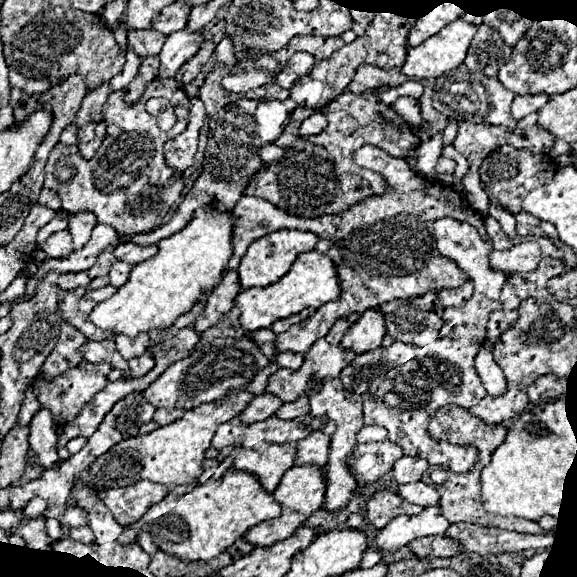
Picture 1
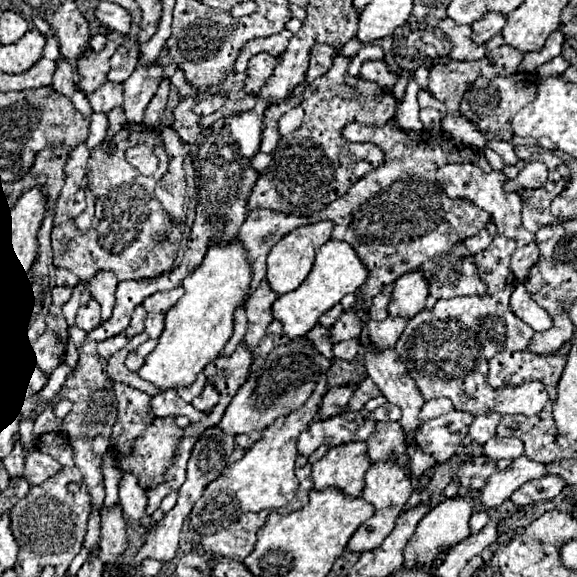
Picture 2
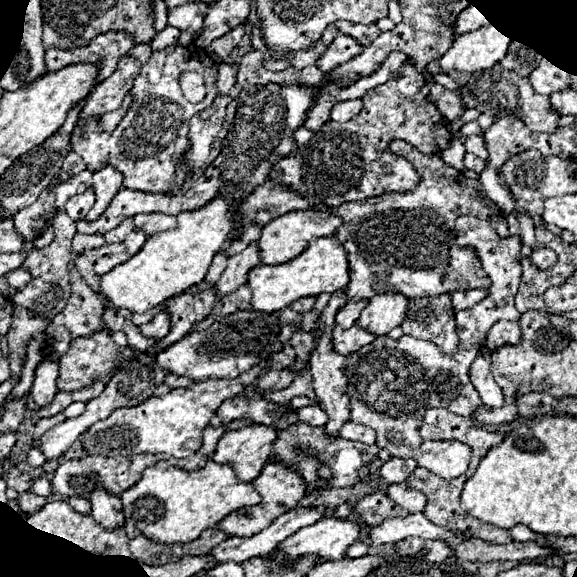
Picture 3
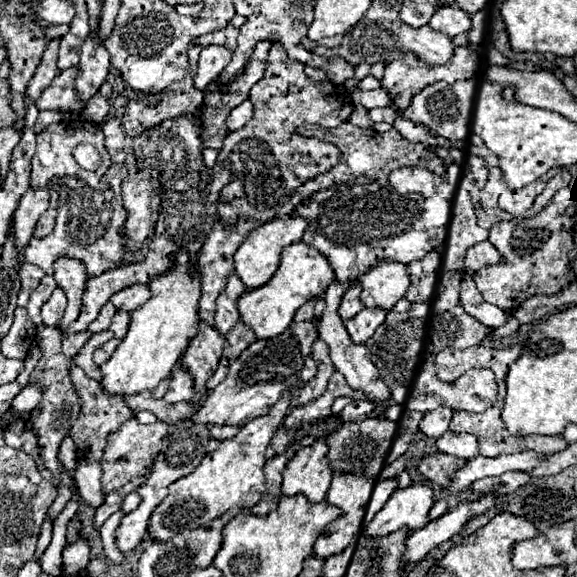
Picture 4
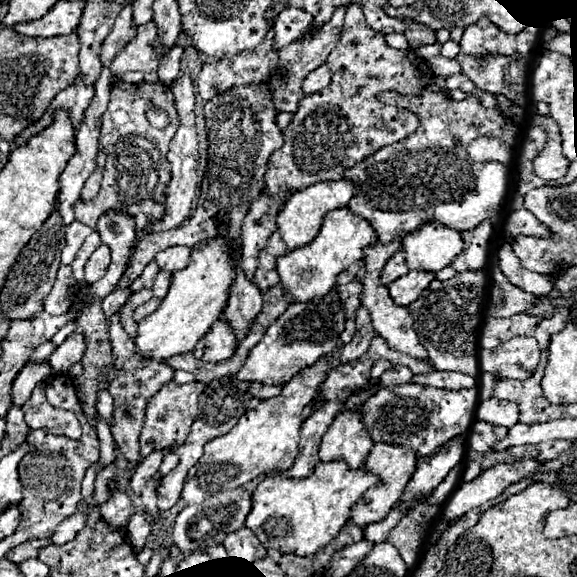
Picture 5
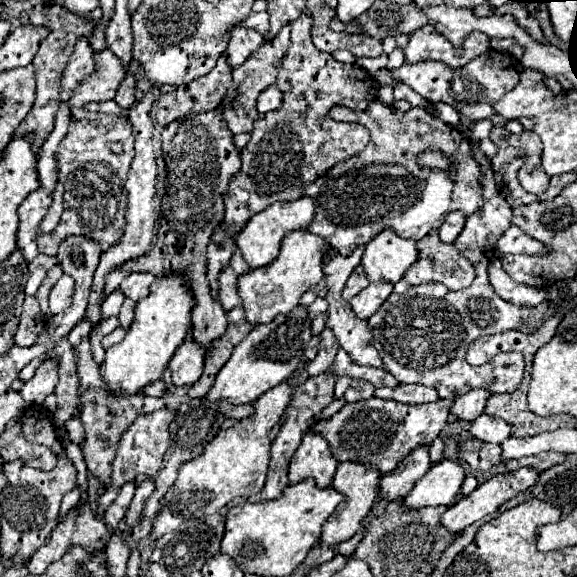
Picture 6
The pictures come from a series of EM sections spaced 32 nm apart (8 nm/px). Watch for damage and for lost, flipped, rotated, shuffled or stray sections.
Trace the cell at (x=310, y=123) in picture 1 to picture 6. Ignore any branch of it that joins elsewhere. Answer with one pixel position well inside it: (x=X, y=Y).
(x=271, y=99)

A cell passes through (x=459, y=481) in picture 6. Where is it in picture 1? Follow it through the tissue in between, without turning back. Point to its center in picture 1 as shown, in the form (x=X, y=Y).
(x=337, y=553)

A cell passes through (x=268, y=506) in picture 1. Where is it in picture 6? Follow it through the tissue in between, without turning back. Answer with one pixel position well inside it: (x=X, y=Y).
(x=270, y=539)

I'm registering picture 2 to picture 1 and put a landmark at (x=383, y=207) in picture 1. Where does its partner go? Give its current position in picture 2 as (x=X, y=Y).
(x=383, y=176)

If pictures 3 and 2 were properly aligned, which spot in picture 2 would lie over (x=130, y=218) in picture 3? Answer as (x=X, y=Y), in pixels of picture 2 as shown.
(x=139, y=306)

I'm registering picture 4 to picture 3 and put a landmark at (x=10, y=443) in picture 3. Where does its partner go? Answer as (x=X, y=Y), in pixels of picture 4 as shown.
(x=83, y=556)

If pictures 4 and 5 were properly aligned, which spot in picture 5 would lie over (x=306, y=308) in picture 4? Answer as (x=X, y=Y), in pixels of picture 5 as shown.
(x=347, y=272)

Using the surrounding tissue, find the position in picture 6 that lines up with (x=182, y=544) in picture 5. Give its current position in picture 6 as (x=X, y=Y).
(x=159, y=571)

